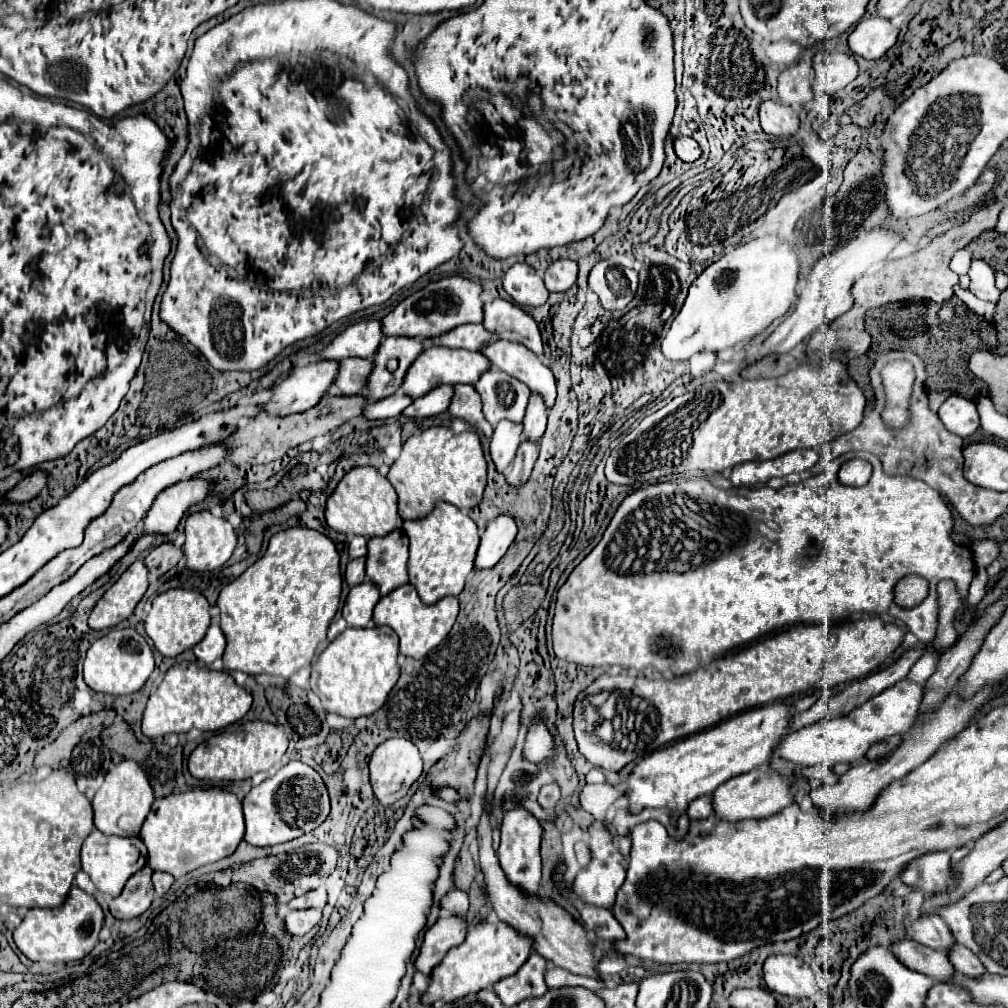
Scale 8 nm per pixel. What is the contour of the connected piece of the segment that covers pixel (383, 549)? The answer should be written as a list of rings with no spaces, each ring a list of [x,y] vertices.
[[[395,529],[385,537],[369,539],[365,569],[381,595],[407,583],[407,553],[409,539],[401,529]]]

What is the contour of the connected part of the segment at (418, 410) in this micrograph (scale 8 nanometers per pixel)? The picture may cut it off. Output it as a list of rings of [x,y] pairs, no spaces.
[[[437,385],[435,389],[431,389],[427,395],[413,399],[413,403],[403,409],[405,417],[415,417],[415,419],[423,419],[423,417],[431,417],[431,415],[439,415],[443,411],[447,411],[449,403],[453,397],[453,387],[451,385]]]

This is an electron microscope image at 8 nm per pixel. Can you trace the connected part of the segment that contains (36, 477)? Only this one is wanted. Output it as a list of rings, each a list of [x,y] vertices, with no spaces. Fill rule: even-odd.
[[[35,471],[33,475],[19,481],[11,491],[7,491],[5,501],[9,501],[9,503],[25,503],[25,501],[33,499],[45,487],[45,483],[47,483],[47,475],[43,471]]]

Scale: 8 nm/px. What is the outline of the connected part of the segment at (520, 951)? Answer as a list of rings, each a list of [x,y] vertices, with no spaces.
[[[483,921],[467,931],[465,941],[451,949],[451,953],[445,955],[445,959],[433,969],[429,989],[423,993],[423,1003],[435,1003],[437,999],[445,997],[445,1001],[455,1001],[459,997],[465,997],[467,993],[477,993],[479,989],[485,989],[493,985],[495,981],[509,977],[511,973],[517,973],[517,969],[527,961],[531,955],[533,941],[527,935],[519,935],[517,929],[511,925],[497,921],[489,923]]]

